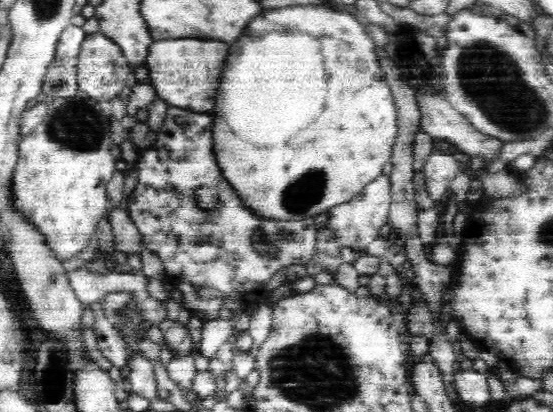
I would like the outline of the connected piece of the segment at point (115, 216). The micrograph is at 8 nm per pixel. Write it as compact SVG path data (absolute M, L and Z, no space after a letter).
M115 209L108 217L112 228L112 246L119 252L140 255L144 251L143 235L123 209Z

